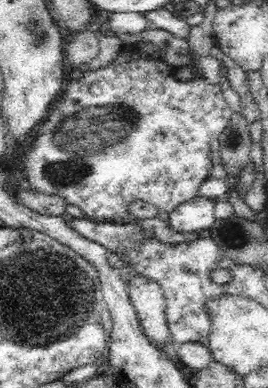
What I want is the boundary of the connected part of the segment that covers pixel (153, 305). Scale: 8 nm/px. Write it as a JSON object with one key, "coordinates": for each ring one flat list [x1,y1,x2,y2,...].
{"coordinates":[[135,273,131,280,126,282,126,289,139,315,139,321,145,333,151,337,151,341,169,344,171,338,165,314,163,287,157,281,141,273]]}

